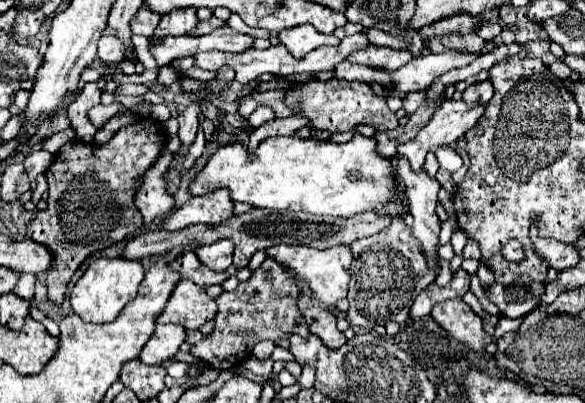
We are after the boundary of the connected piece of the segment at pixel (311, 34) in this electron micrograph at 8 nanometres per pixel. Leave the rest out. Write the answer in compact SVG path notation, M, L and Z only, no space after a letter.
M300 25L300 27L278 31L278 41L296 59L302 59L306 53L310 53L322 45L338 45L340 43L340 39L336 39L334 35L316 33L316 29L312 29L312 25Z

